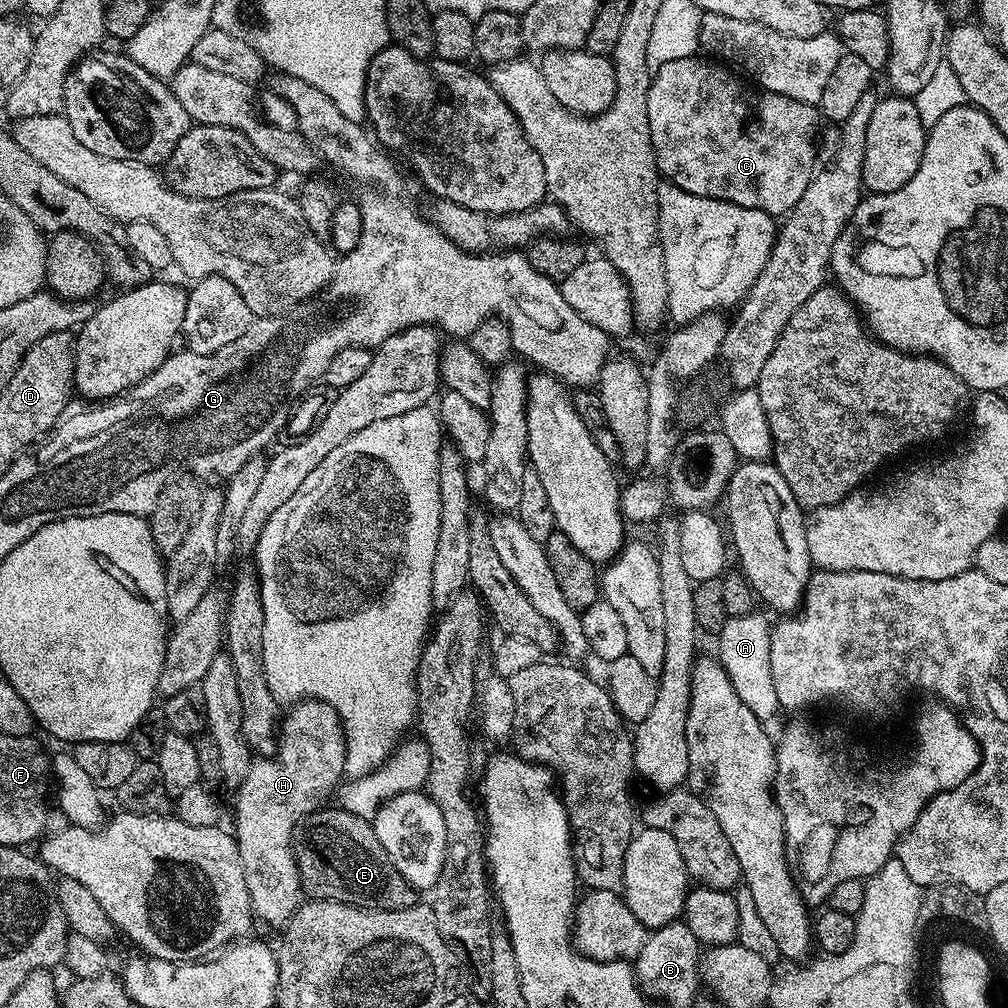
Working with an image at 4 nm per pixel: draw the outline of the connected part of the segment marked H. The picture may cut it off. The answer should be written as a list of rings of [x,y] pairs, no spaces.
[[[303,699],[289,707],[278,724],[278,743],[274,758],[253,759],[249,773],[235,789],[236,828],[234,835],[242,862],[242,874],[246,878],[246,890],[250,894],[252,915],[257,921],[265,920],[272,928],[283,929],[302,903],[302,889],[292,846],[296,829],[310,812],[317,811],[328,795],[337,791],[345,775],[347,743],[338,713],[325,701]]]

